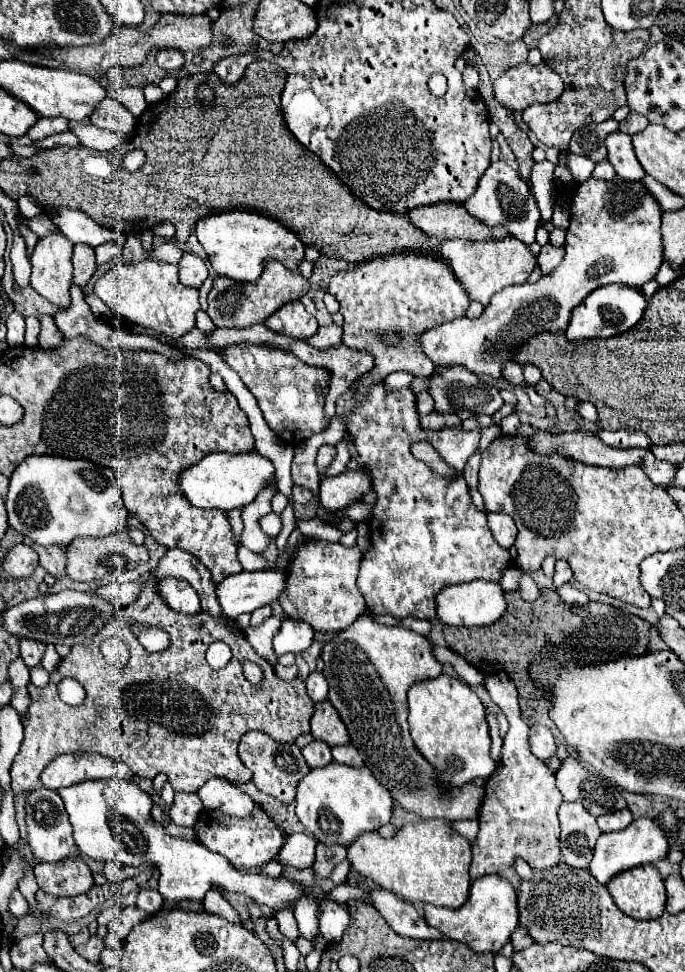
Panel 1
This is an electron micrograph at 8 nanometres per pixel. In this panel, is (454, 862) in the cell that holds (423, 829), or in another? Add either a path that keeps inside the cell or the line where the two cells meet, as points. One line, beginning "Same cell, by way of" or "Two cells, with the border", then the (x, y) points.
Same cell, by way of (448, 865)

